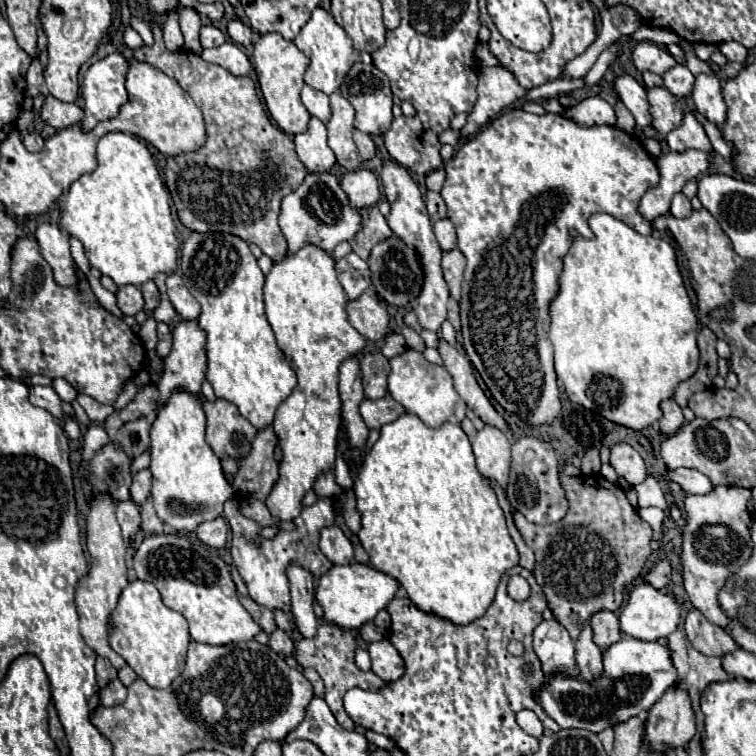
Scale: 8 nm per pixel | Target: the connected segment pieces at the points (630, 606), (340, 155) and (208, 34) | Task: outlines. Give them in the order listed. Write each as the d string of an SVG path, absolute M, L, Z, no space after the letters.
M638 584L630 590L628 602L624 604L624 608L620 612L620 630L638 640L668 638L678 628L680 610L682 610L682 606L674 596L662 594L660 590L652 588L650 584Z
M340 92L330 94L330 108L332 108L332 118L326 124L328 146L336 154L336 162L340 166L344 166L348 172L358 170L362 166L362 160L352 140L354 108Z
M204 26L200 30L200 44L202 48L214 48L214 46L220 46L224 44L224 34L216 28L216 26Z

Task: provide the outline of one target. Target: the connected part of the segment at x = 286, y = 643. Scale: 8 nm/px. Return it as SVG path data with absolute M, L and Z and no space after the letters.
M276 628L276 630L270 634L268 646L270 646L278 656L282 656L282 658L292 656L292 652L294 652L294 642L292 642L292 638L290 638L284 630L280 630L280 628Z

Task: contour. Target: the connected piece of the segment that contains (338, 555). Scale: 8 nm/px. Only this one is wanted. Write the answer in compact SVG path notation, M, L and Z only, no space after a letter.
M338 526L322 528L318 546L332 564L350 564L354 560L354 548Z

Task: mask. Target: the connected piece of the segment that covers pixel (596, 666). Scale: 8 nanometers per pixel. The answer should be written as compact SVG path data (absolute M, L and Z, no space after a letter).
M584 624L584 632L576 640L576 662L578 662L578 668L580 668L580 676L588 684L592 684L604 672L604 668L602 668L602 650L592 642L590 624Z

